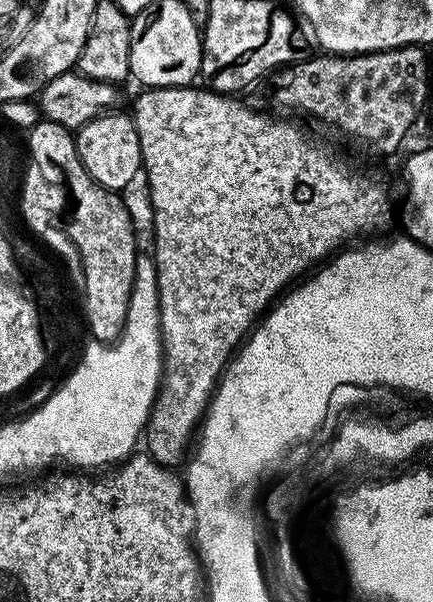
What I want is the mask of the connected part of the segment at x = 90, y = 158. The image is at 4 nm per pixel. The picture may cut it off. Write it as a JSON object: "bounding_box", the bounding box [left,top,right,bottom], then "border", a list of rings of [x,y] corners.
{"bounding_box":[74,112,143,191],"border":[[[129,112],[106,113],[103,117],[84,123],[84,127],[76,130],[74,142],[80,155],[80,163],[84,163],[88,175],[92,175],[92,179],[104,188],[123,191],[122,189],[128,188],[137,177],[139,180],[143,172],[140,135]]]}

